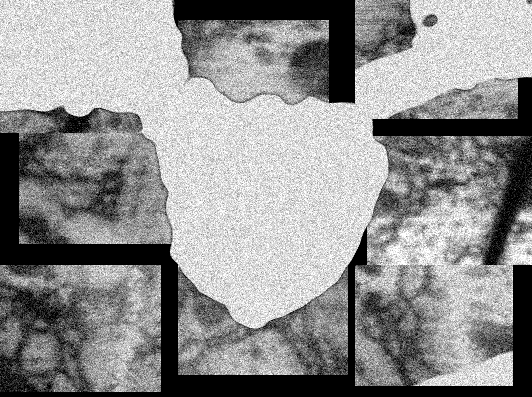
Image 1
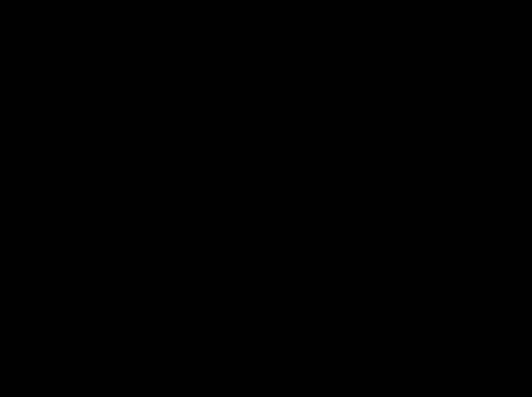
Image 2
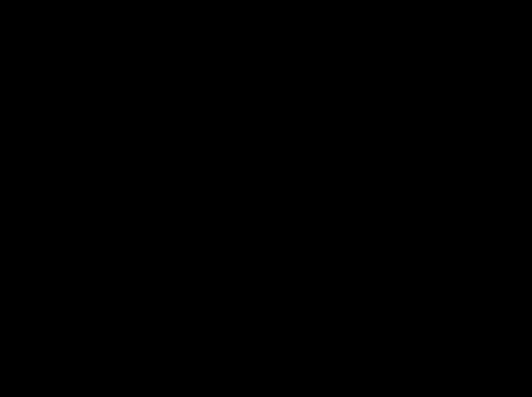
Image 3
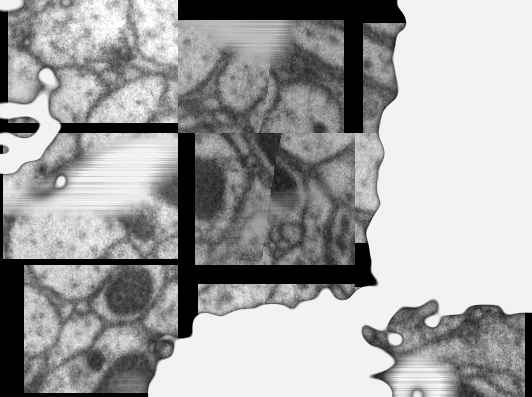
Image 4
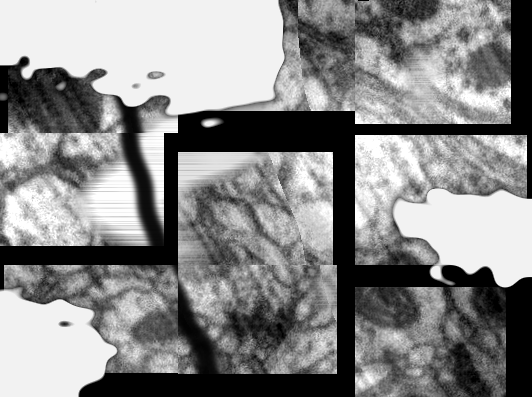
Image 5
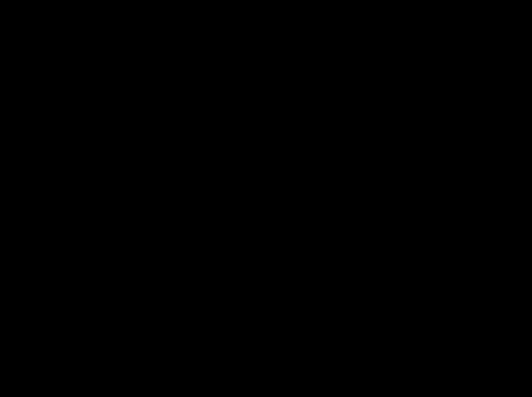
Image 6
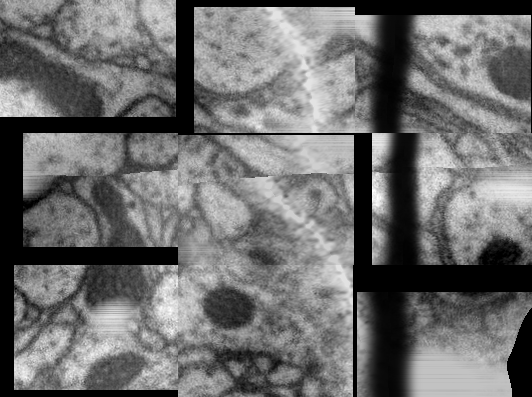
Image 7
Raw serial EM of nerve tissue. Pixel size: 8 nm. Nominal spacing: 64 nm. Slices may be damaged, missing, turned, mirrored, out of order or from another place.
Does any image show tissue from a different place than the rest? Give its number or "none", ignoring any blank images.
1

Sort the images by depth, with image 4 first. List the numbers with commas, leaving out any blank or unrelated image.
4, 7, 5

